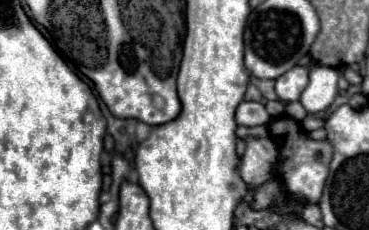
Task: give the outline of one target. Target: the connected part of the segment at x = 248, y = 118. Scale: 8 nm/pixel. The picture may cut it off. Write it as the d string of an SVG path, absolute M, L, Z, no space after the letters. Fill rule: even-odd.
M242 101L236 109L236 123L244 127L256 127L266 125L270 121L270 115L266 107L258 101Z

